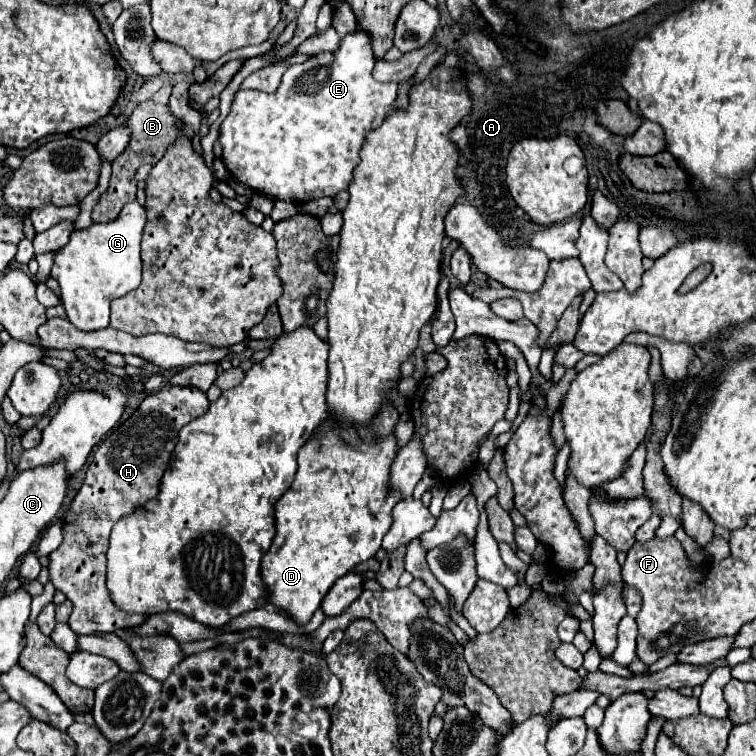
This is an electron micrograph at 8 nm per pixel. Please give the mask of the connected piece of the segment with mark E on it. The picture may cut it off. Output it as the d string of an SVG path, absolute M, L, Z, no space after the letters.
M356 30L340 40L336 52L322 52L312 56L304 64L292 66L284 74L280 90L276 94L264 94L258 90L238 90L230 114L220 124L222 162L228 172L250 186L254 192L272 194L284 202L308 202L312 198L334 198L340 190L346 190L352 182L352 172L360 162L360 146L376 114L386 114L386 108L396 100L396 84L376 82L372 76L376 58L372 52L372 38L366 30Z

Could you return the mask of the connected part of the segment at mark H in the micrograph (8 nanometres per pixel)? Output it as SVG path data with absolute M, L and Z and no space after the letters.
M164 386L158 394L148 394L144 398L144 402L138 406L138 410L126 422L122 422L116 430L112 430L108 434L108 438L98 446L98 450L94 454L94 460L88 466L86 480L84 480L80 492L76 494L76 498L72 500L70 510L66 512L66 518L64 518L64 542L60 544L58 550L54 550L50 554L50 580L52 580L54 588L60 590L74 604L74 610L70 614L68 626L78 636L98 634L98 632L116 632L118 628L132 628L132 626L136 626L136 622L144 622L146 616L136 616L136 614L116 610L116 606L112 606L112 600L108 598L108 588L106 588L106 550L108 550L110 530L120 518L124 518L126 514L136 512L148 500L158 496L162 474L164 474L164 470L166 470L166 466L170 462L172 450L174 450L176 442L178 442L178 430L184 424L188 424L192 420L192 416L198 418L198 416L206 414L208 406L210 406L210 402L208 402L208 398L206 398L206 394L202 390L196 390L192 386L188 386L188 388Z

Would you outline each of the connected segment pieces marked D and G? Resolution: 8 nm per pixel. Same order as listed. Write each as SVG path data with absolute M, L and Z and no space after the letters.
M332 428L316 432L298 450L298 470L292 486L274 506L276 538L270 550L264 554L260 570L262 580L268 586L268 602L288 610L298 624L306 624L312 618L312 614L320 608L322 598L340 576L348 574L356 564L370 560L380 550L382 538L392 524L392 508L402 500L400 492L390 486L390 466L396 452L398 442L394 434L376 438L372 444L362 442L352 446L336 436Z
M136 200L128 202L116 220L104 224L90 224L84 230L74 230L70 234L70 242L56 252L52 264L52 278L60 284L62 290L62 306L66 308L68 320L84 332L106 328L110 322L110 300L120 298L134 290L142 280L142 258L140 258L140 242L142 230L146 222L146 208L140 206Z

